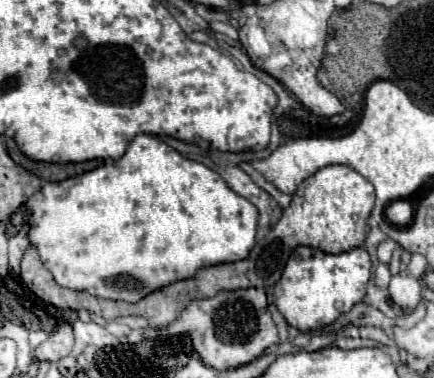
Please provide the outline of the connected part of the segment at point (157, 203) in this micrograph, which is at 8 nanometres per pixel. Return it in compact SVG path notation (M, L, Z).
M137 135L129 143L125 155L121 159L117 159L117 161L107 161L105 165L101 165L101 167L97 167L97 169L93 169L89 173L83 173L82 175L77 175L77 177L59 181L59 183L47 183L39 193L35 193L27 201L27 207L31 211L29 241L31 241L31 245L37 247L39 255L41 255L41 261L51 271L55 281L61 287L75 289L75 291L83 289L83 291L89 291L91 295L105 297L105 299L115 299L115 301L133 303L133 301L143 299L151 291L161 289L161 287L165 287L165 285L169 285L169 283L173 283L177 279L193 277L199 267L245 259L249 255L249 251L253 249L253 245L255 245L255 229L257 229L257 209L255 209L255 205L249 203L245 197L237 195L223 181L223 177L219 173L215 173L213 169L205 167L203 163L197 163L197 161L191 161L191 159L183 157L181 153L171 149L167 143L163 143L163 141L155 139L155 137L149 137L149 135Z

